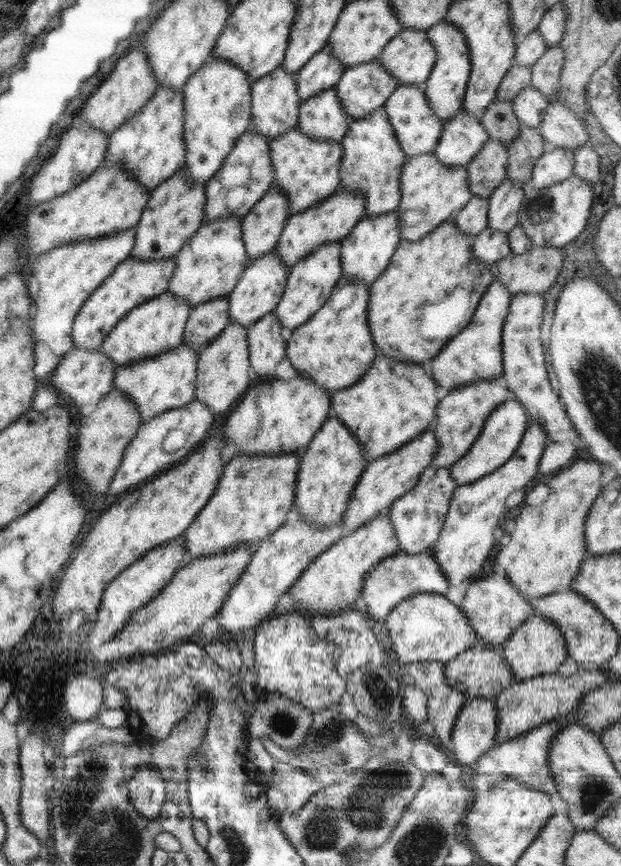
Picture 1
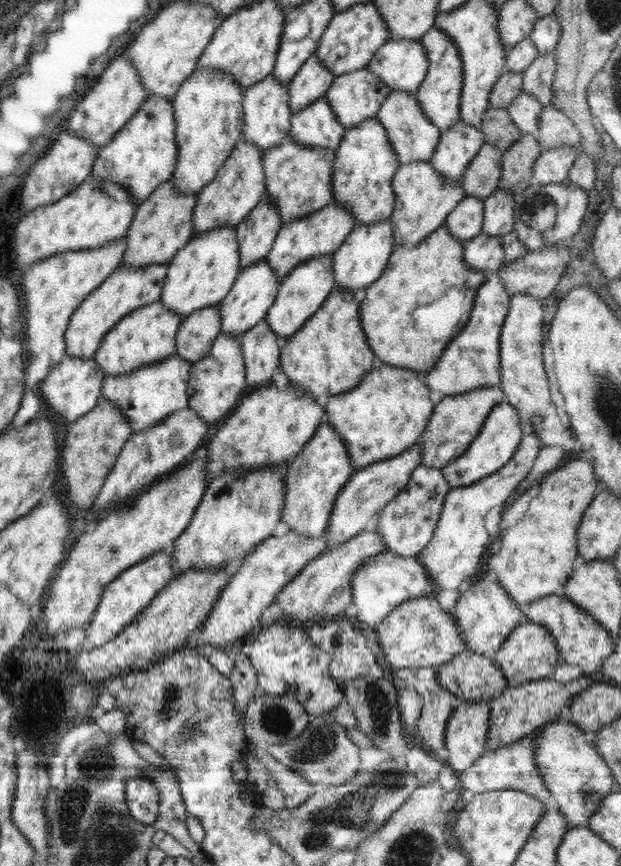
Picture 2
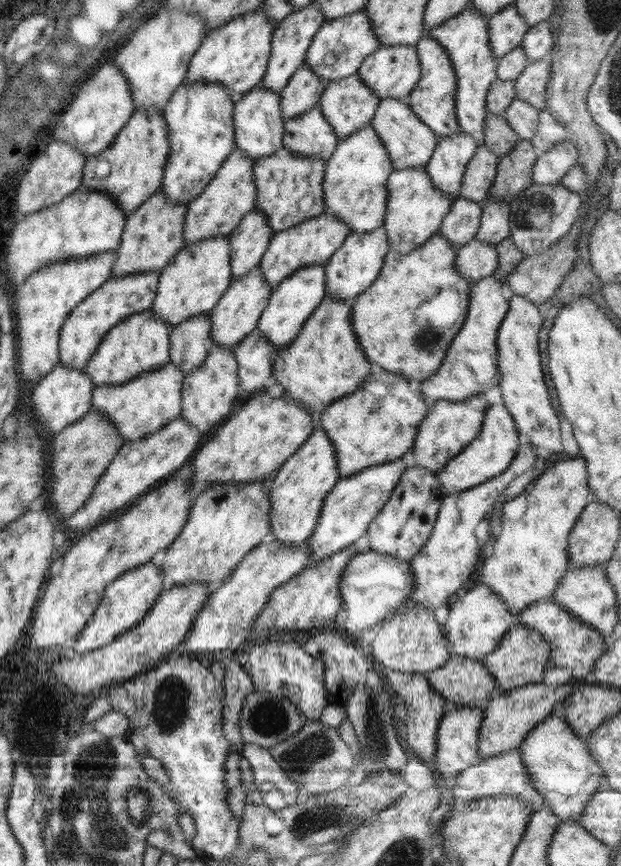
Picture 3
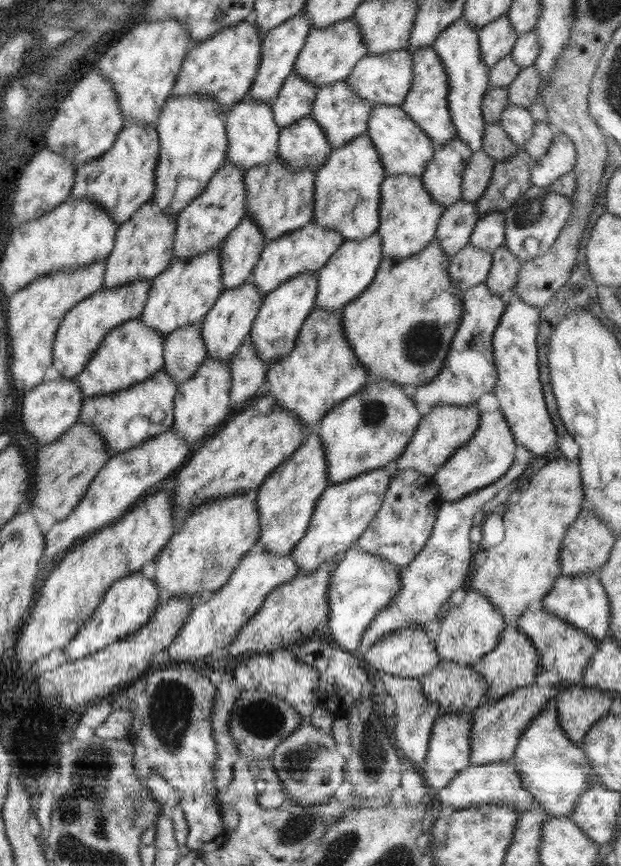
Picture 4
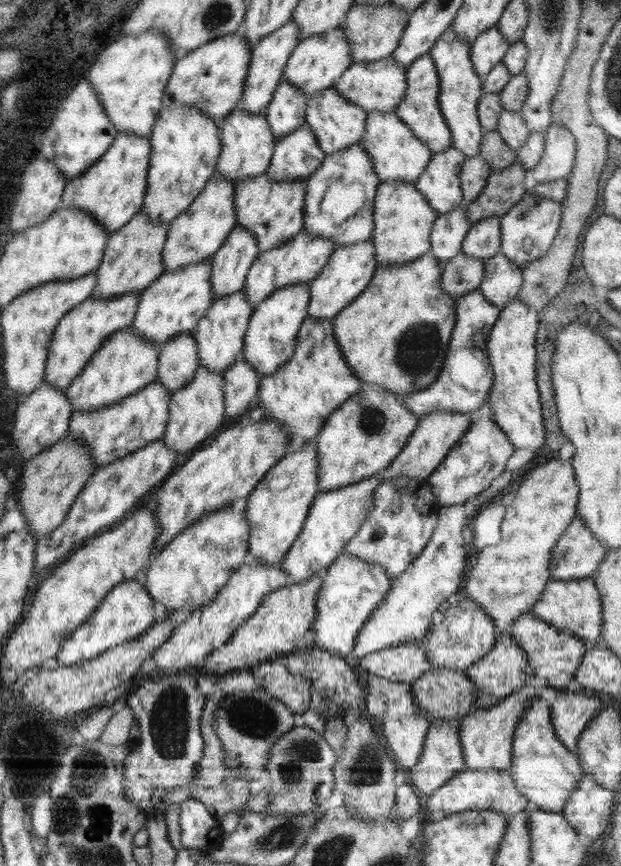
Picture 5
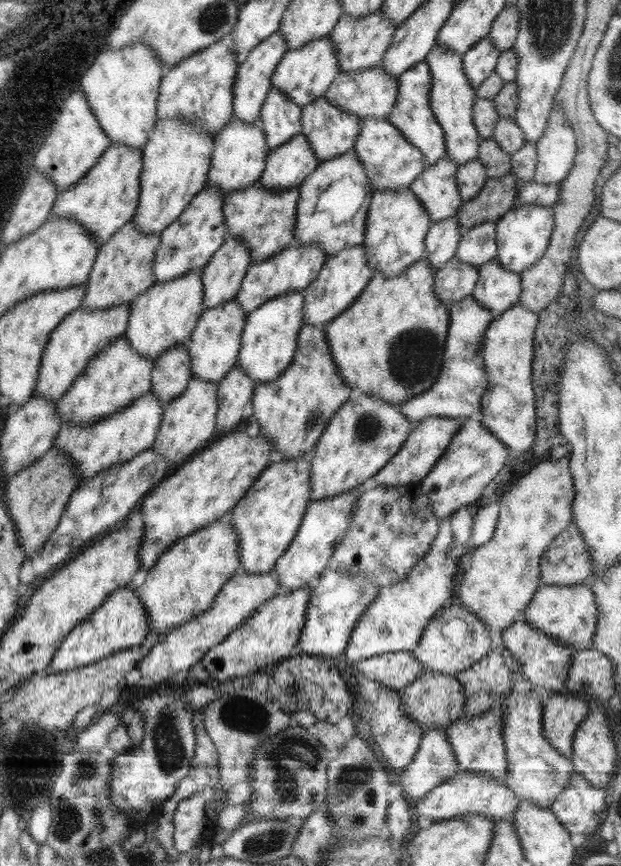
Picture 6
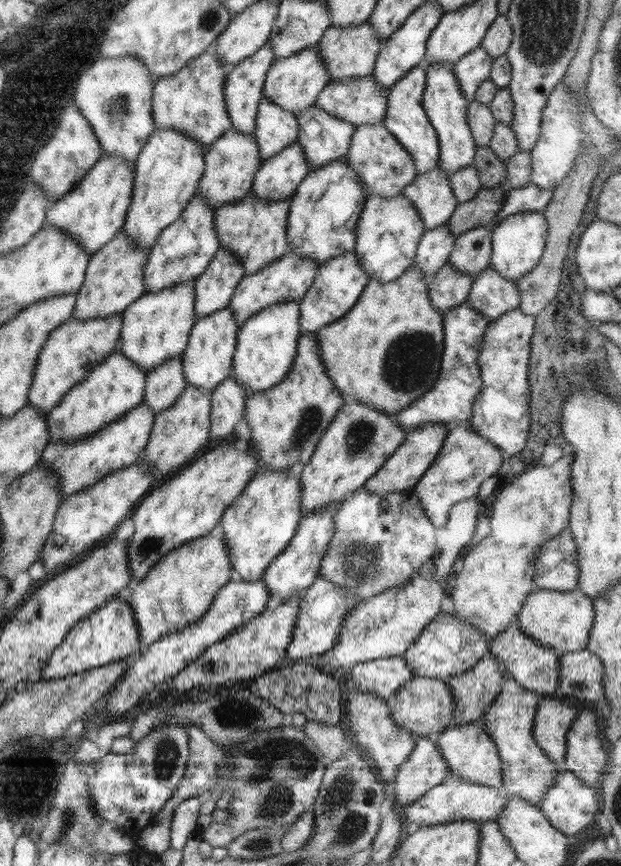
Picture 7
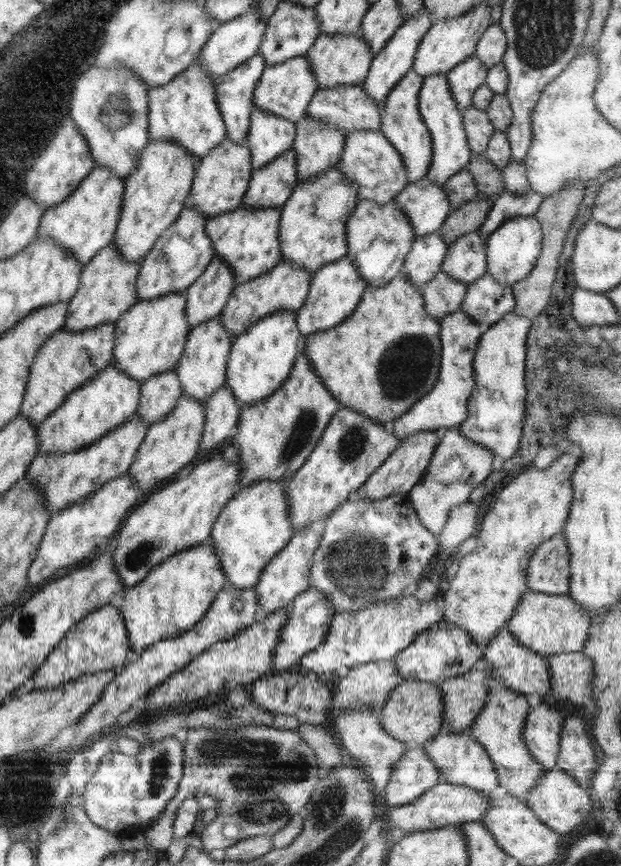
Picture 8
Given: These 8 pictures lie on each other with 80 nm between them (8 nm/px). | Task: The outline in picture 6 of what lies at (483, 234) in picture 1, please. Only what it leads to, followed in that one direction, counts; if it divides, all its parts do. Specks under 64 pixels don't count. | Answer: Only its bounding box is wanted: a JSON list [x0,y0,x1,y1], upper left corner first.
[433,256,479,304]

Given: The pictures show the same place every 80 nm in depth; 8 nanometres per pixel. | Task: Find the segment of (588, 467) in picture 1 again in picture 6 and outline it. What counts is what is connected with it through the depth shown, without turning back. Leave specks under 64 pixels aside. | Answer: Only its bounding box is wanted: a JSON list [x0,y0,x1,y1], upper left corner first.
[455,455,575,636]

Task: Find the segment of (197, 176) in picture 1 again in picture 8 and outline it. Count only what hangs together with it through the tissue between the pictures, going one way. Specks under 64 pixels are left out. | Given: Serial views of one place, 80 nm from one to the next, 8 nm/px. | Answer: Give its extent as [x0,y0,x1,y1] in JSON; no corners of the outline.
[113,141,199,262]

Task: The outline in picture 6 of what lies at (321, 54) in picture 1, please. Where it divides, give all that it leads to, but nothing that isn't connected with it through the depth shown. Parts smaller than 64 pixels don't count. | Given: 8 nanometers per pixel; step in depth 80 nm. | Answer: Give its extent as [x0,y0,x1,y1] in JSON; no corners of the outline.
[258,87,302,151]

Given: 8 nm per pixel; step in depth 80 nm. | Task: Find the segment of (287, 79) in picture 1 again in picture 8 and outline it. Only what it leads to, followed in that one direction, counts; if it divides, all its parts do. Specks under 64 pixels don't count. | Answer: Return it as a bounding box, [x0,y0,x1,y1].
[186,139,252,218]

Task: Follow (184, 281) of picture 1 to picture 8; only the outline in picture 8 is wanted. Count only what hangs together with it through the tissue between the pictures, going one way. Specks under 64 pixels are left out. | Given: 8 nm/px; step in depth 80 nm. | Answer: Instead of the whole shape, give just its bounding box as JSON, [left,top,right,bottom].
[113,291,191,383]

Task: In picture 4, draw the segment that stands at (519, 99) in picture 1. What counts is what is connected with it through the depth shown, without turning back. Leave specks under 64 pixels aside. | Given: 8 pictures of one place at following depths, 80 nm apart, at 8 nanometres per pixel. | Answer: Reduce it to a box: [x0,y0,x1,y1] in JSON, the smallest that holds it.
[498,104,535,146]

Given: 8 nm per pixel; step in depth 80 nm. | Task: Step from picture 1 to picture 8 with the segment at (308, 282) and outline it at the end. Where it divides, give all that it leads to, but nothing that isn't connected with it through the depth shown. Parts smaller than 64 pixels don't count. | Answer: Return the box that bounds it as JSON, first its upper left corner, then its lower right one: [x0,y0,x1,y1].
[225,310,302,404]

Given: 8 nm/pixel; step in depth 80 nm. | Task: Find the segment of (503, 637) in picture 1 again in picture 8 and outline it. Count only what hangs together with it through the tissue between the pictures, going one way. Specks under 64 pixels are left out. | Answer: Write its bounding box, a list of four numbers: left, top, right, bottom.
[390,620,483,684]

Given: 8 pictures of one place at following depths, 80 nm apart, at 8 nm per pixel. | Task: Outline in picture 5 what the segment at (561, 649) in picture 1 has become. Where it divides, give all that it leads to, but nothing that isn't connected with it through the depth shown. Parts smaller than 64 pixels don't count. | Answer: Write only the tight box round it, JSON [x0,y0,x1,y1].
[465,632,531,708]

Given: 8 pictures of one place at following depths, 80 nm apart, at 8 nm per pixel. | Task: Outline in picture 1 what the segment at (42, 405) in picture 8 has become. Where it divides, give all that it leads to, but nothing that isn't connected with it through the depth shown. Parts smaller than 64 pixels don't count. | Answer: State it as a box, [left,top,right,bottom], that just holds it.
[71,256,176,350]

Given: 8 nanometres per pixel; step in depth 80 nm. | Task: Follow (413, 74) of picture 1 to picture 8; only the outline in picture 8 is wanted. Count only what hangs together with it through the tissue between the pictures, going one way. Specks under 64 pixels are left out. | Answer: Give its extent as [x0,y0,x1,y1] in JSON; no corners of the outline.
[306,83,380,133]

